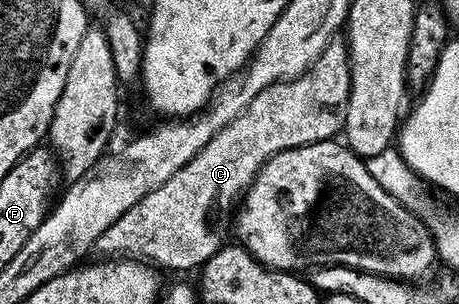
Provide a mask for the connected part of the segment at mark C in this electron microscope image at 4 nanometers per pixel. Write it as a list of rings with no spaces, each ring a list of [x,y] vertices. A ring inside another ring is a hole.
[[[337,37],[329,41],[326,49],[307,70],[293,79],[275,83],[258,93],[246,110],[220,129],[169,181],[163,182],[158,189],[142,197],[138,205],[130,205],[130,209],[126,209],[126,213],[122,213],[122,217],[118,217],[118,221],[114,221],[114,225],[110,225],[110,229],[106,229],[102,237],[98,237],[95,250],[101,251],[99,254],[104,257],[135,257],[157,268],[165,267],[168,271],[195,272],[203,267],[222,246],[219,233],[208,220],[216,203],[220,207],[230,206],[235,197],[237,200],[256,179],[262,164],[278,152],[333,139],[343,132],[346,105],[349,104],[349,65],[347,40]]]

